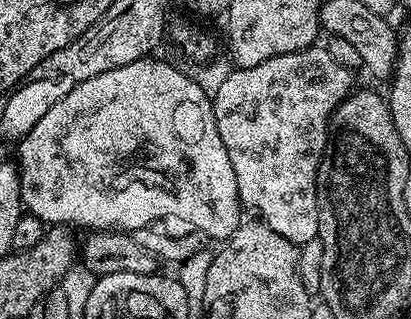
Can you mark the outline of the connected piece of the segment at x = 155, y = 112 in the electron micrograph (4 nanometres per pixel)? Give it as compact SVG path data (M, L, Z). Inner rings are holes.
M145 56L140 61L116 67L95 78L79 82L69 94L63 96L49 111L39 119L22 137L17 146L16 160L21 174L21 204L30 214L39 213L129 213L129 217L149 217L157 221L167 215L187 219L206 238L214 237L217 243L224 242L231 236L243 220L243 206L239 199L239 187L235 183L235 171L231 168L231 159L227 156L227 147L219 139L215 127L215 115L210 94L205 93L200 83L188 73L168 65L165 61L153 61L152 56Z

